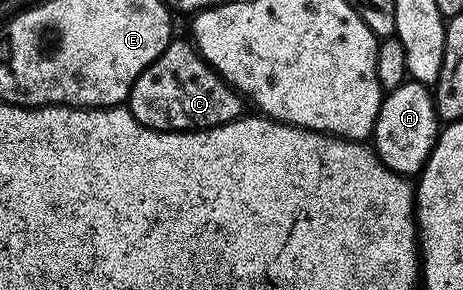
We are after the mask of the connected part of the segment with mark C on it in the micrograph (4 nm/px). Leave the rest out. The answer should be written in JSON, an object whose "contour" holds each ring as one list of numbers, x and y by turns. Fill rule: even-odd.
{"contour":[[173,39,141,71,125,102,133,119,162,133,185,133,197,129,212,129,244,116,245,98,236,91,214,67,195,49,190,40]]}

